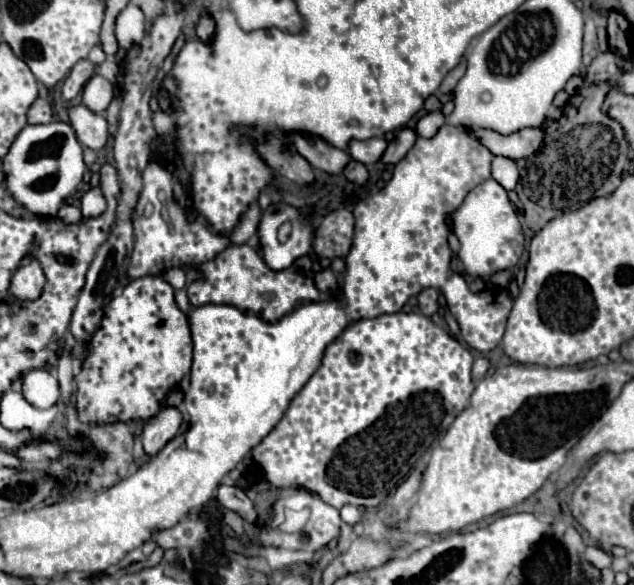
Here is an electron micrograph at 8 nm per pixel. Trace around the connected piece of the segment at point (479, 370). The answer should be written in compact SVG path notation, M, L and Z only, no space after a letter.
M480 357L480 359L474 361L474 367L472 367L472 379L474 379L474 383L480 381L480 379L486 375L488 367L490 367L490 363L488 363L484 357Z

